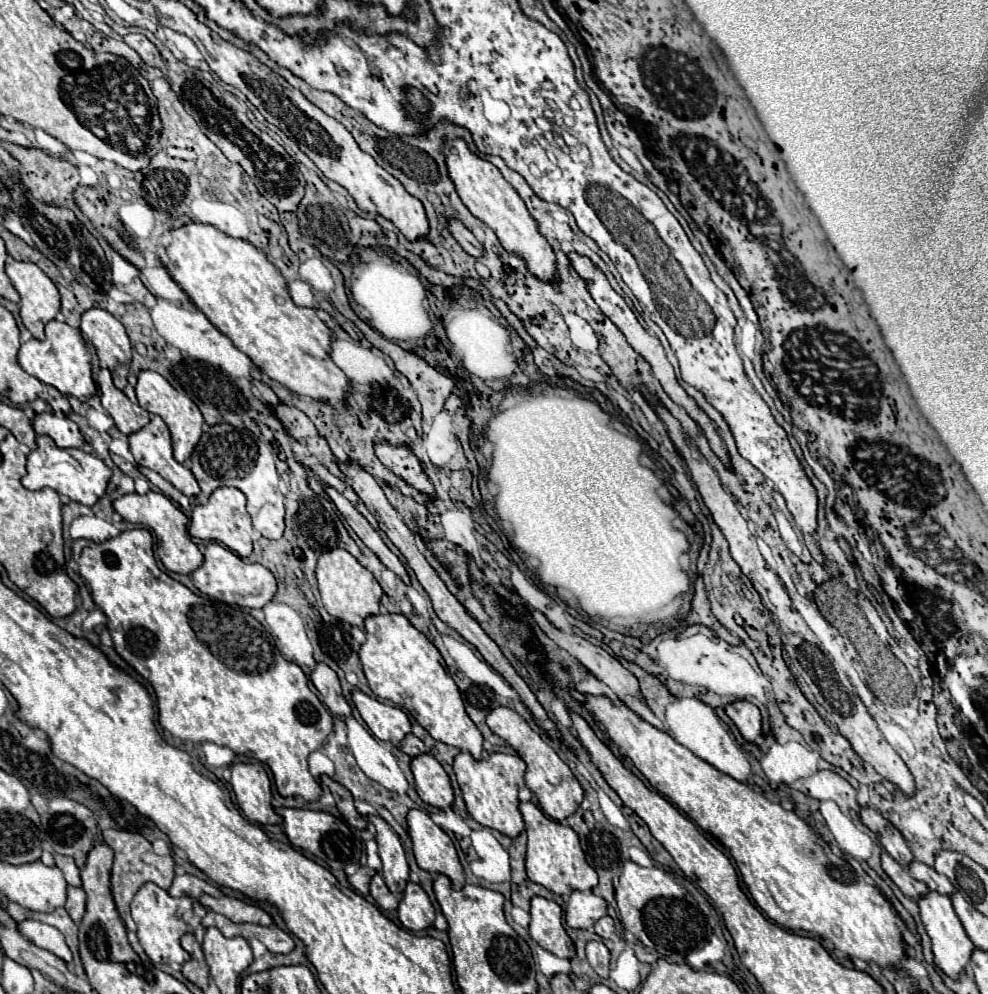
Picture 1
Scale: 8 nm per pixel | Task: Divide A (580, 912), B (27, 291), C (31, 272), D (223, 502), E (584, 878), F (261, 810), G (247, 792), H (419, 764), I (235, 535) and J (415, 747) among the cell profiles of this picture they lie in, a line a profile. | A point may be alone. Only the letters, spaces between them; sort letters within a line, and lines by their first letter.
A
B C
D I
E
F G
H
J

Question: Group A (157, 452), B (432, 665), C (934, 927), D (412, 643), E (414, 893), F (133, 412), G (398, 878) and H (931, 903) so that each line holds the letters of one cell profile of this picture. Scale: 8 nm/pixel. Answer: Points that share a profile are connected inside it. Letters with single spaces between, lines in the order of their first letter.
A
B D
C H
E
F
G

